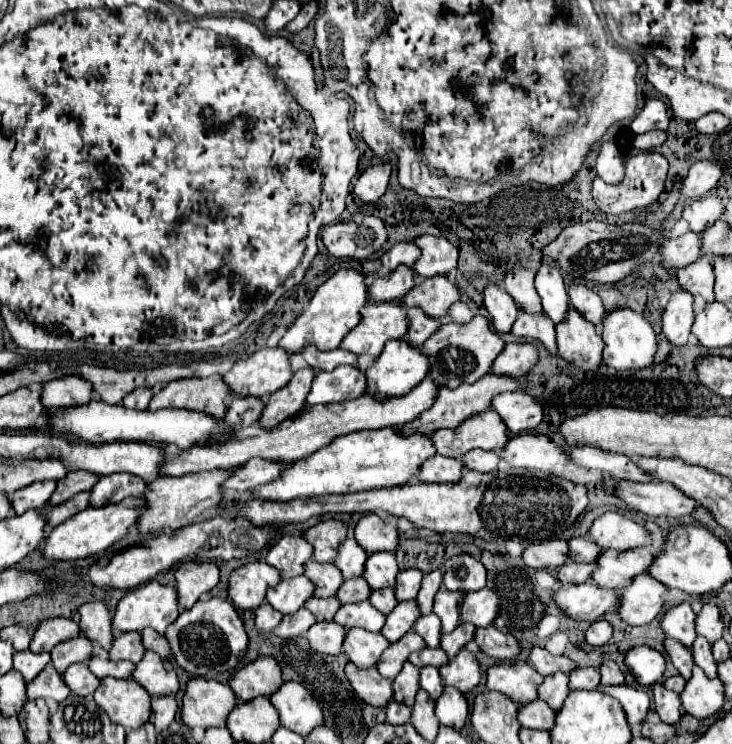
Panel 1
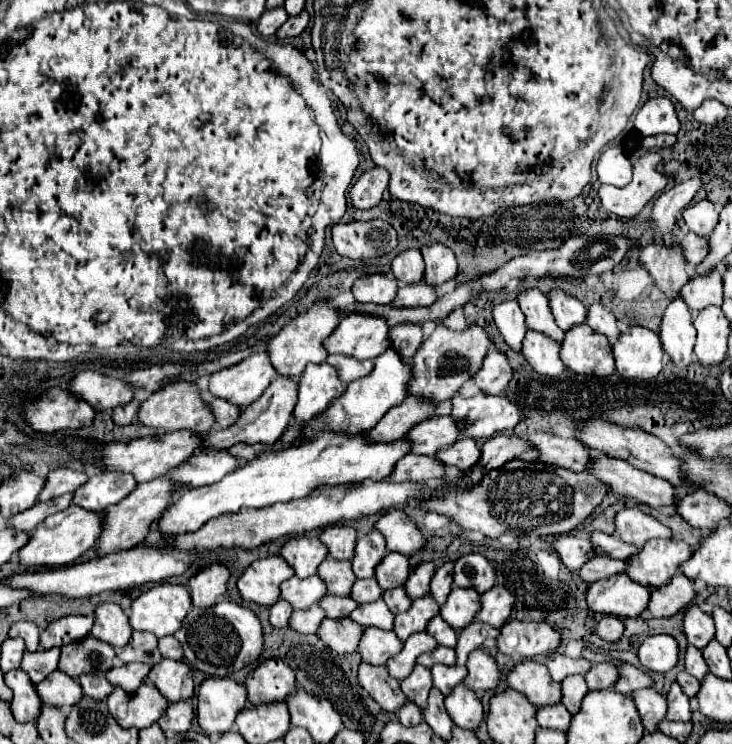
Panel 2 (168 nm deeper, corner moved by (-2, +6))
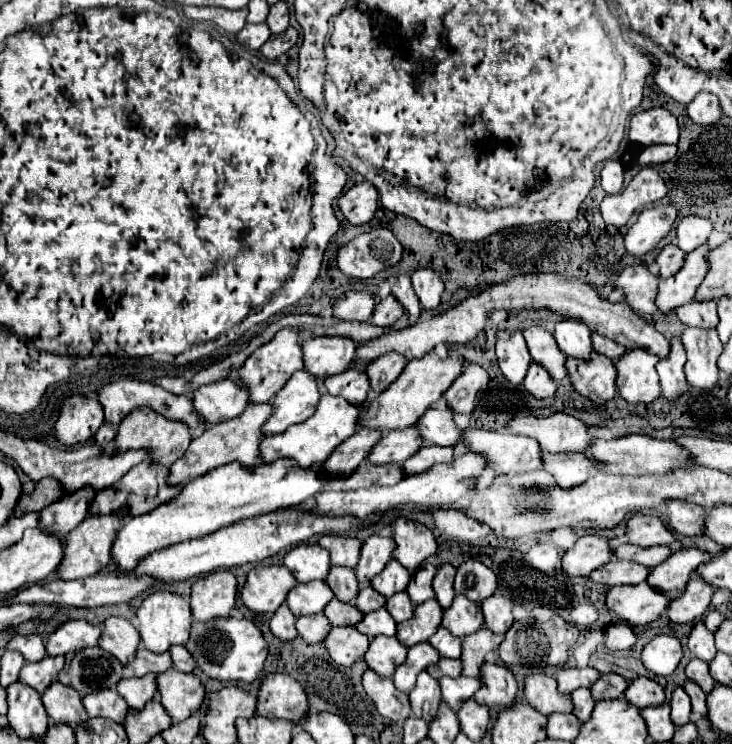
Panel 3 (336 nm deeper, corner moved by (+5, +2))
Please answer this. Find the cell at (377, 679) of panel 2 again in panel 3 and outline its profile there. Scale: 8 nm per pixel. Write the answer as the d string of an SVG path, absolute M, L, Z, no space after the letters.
M367 669L367 673L363 675L363 687L383 717L397 723L405 721L411 715L409 695L401 693L391 679L379 677L375 671Z

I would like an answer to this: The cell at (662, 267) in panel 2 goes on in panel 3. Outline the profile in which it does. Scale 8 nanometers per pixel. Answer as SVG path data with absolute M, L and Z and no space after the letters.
M645 265L625 267L613 283L615 289L621 289L625 293L625 305L629 305L633 313L639 317L657 313L655 309L657 285L659 277L655 277L655 271Z

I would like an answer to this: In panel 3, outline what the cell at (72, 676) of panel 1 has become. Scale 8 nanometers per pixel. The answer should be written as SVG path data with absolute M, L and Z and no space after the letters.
M103 689L103 693L91 693L91 697L83 697L83 705L91 717L111 719L119 725L123 725L123 719L131 709L115 689Z

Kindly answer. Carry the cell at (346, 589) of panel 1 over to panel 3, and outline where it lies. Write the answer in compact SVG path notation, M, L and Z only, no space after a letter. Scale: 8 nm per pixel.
M367 587L367 589L361 589L357 599L355 599L355 605L361 613L371 613L371 611L377 611L385 605L385 597L381 593L377 593L373 587Z

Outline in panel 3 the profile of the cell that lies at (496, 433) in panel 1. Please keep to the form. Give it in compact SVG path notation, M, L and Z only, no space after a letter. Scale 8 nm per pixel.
M407 427L403 431L387 431L381 435L377 445L369 451L367 461L375 465L383 463L403 463L409 459L423 443L415 433L415 427Z

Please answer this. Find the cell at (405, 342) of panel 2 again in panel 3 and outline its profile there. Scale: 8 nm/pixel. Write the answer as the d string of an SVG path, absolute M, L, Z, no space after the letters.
M387 353L387 357L379 357L379 361L371 361L371 365L367 365L371 391L375 395L385 391L401 375L405 363L407 361L403 361L403 357L399 357L397 353Z

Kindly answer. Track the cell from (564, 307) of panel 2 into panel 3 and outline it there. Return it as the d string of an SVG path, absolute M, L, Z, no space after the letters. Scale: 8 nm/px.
M561 321L555 325L555 339L567 357L589 361L593 353L591 329L581 321Z

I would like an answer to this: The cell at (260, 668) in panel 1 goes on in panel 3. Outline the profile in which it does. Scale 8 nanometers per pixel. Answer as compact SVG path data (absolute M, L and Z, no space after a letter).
M269 673L259 691L257 713L269 719L299 723L309 715L309 701L299 681L285 673Z

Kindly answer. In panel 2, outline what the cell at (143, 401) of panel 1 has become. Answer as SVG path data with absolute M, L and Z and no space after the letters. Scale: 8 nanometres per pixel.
M132 399L130 403L116 407L114 409L114 423L116 425L130 425L132 419L134 419L134 415L138 413L138 407L140 407L138 399Z

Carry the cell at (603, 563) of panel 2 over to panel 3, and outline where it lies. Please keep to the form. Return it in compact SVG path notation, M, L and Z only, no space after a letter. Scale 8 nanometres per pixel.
M609 561L607 565L595 569L595 573L589 575L593 583L615 587L615 585L637 585L643 583L651 573L651 567L645 567L641 563L633 561Z

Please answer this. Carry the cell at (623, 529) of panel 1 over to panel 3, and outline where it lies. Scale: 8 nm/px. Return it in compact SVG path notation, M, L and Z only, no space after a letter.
M641 515L629 519L627 523L629 543L653 547L653 545L671 545L675 543L675 533L655 515Z

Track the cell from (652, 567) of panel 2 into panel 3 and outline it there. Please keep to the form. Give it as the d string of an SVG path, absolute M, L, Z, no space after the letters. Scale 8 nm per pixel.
M681 549L681 551L673 553L671 559L663 561L663 565L657 565L651 571L651 577L647 579L647 583L651 587L659 589L669 599L681 597L691 573L695 573L699 565L709 563L709 561L711 561L711 553L707 553L707 551Z

